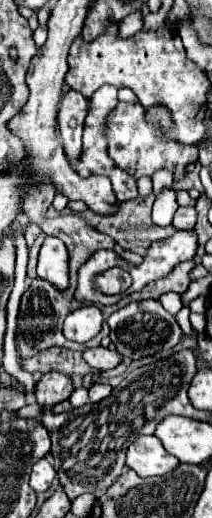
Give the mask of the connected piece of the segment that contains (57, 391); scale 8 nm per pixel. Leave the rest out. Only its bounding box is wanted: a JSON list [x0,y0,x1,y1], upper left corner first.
[36,371,74,407]

